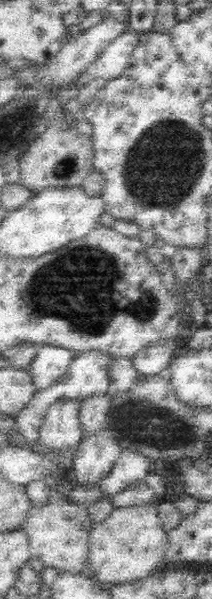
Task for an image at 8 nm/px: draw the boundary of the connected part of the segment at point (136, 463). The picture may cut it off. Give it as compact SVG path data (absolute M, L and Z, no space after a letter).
M123 449L110 472L96 480L93 484L100 494L110 496L122 490L136 479L144 479L146 475L153 472L150 461L134 451Z

